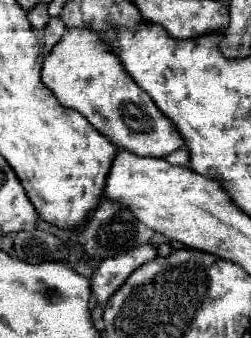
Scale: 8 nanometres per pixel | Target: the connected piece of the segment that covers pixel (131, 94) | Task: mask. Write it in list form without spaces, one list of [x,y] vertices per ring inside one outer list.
[[[66,27],[60,45],[56,45],[56,49],[44,59],[42,83],[54,93],[60,105],[82,113],[98,133],[134,155],[166,157],[184,145],[182,137],[178,137],[148,93],[144,93],[128,73],[122,71],[116,55],[90,29]]]

